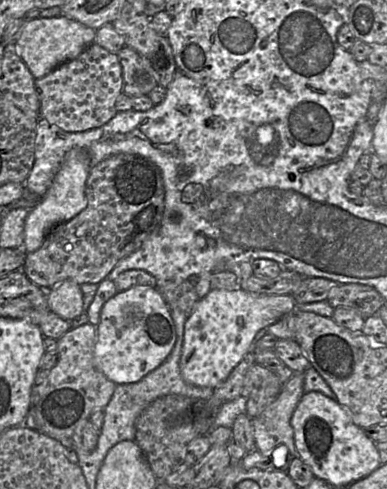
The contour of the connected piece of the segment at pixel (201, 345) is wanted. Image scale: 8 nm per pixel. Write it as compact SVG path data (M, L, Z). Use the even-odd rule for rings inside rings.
M213 289L201 298L188 315L184 327L184 340L180 357L183 380L194 386L215 388L227 379L243 357L253 351L254 338L261 329L267 329L283 316L296 309L291 295L252 295L239 290Z

